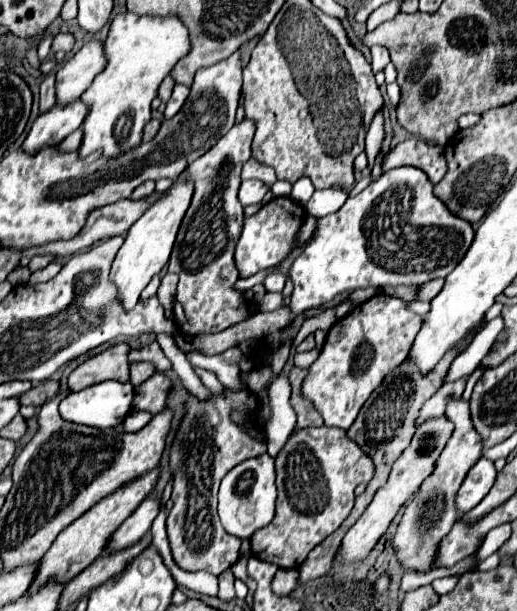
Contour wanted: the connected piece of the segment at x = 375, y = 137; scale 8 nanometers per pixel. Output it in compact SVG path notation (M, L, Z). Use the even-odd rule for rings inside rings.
M381 108L375 114L375 118L373 118L373 122L369 124L369 130L367 130L367 148L365 148L365 152L367 152L367 158L369 158L369 166L373 166L375 156L381 150L383 134L385 134L385 130L383 130L383 108Z

